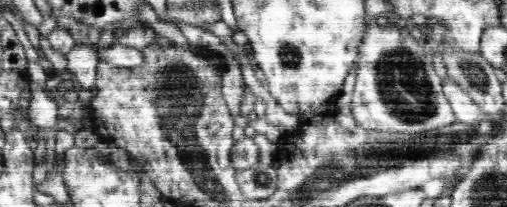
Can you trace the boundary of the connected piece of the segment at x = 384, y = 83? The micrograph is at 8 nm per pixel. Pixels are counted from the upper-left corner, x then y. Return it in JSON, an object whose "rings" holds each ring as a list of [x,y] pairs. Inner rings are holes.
{"rings":[[[375,18],[364,26],[362,43],[358,46],[359,68],[354,79],[351,113],[359,127],[383,133],[427,133],[456,123],[455,112],[445,95],[442,79],[434,70],[433,63],[425,53],[423,43],[417,43],[413,35],[403,35],[393,26],[379,26]]]}

